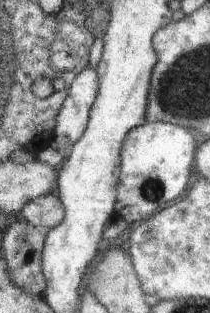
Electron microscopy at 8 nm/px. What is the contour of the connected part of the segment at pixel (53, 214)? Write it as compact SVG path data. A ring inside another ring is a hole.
M51 192L36 197L21 209L25 221L45 232L61 223L65 210L58 195Z

